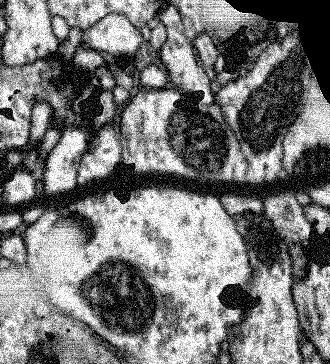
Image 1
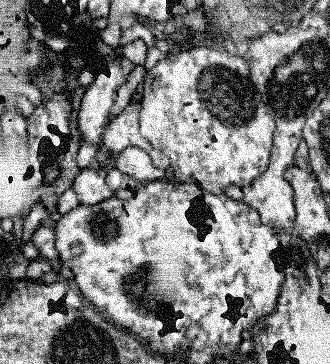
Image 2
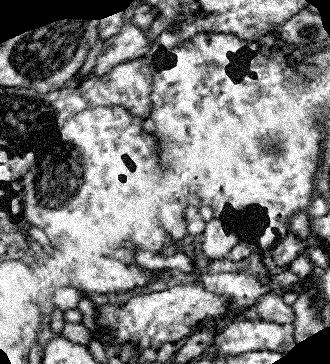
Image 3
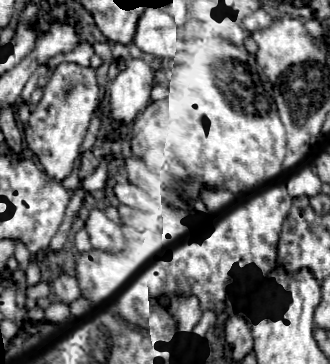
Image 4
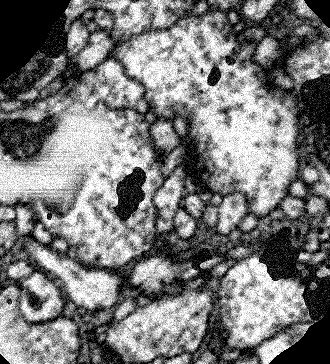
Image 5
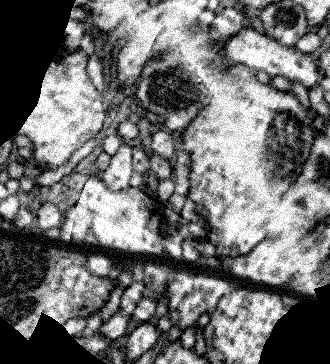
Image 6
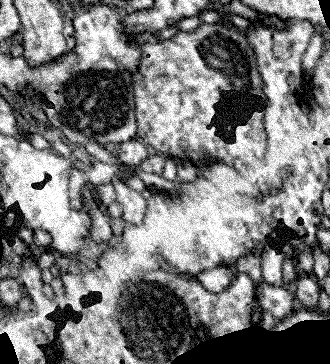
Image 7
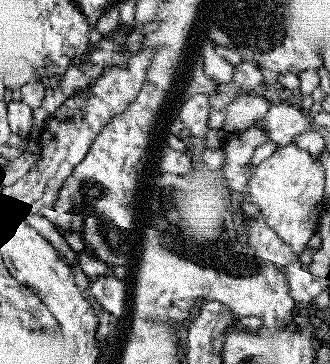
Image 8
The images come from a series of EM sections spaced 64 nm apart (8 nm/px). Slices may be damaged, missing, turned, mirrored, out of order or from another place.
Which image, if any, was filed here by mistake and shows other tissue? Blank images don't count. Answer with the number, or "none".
none

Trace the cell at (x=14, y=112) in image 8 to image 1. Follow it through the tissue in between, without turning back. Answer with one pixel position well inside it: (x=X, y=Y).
(x=323, y=221)

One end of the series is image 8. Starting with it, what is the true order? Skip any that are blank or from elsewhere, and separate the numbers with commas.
8, 7, 6, 5, 4, 3, 2, 1

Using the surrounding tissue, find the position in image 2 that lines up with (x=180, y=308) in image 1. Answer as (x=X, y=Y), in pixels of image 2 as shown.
(x=205, y=297)

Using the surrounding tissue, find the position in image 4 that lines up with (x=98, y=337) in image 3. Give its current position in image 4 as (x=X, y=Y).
(x=70, y=72)

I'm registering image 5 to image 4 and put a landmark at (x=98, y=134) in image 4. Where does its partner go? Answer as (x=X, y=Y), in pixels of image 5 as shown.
(x=156, y=284)

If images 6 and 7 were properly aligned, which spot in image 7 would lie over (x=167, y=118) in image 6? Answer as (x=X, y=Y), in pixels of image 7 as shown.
(x=114, y=132)

